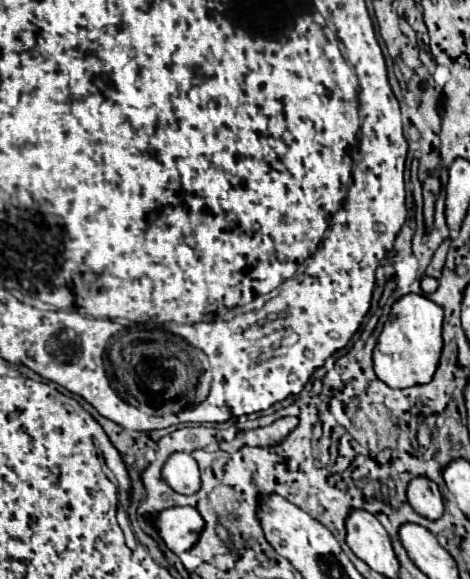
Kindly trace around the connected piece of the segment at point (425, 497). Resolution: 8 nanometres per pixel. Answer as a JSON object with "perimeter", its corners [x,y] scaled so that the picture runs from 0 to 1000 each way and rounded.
{"perimeter":[[[881,826],[868,839],[872,874],[911,898],[932,898],[945,888],[945,867],[932,839],[911,826]]]}

